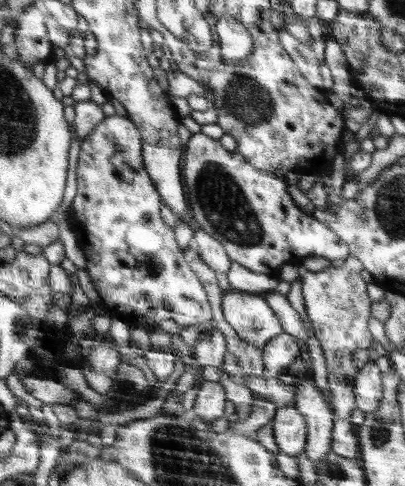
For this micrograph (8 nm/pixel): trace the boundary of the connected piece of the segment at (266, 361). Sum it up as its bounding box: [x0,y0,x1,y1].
[263,334,301,378]

